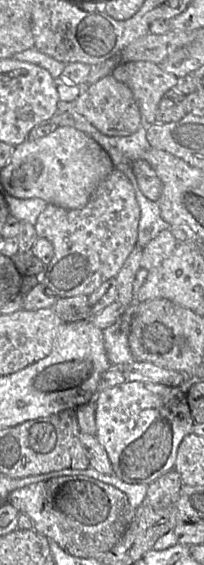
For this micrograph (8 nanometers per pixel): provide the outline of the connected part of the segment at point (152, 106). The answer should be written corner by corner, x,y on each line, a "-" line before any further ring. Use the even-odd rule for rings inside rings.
150,61
121,63
112,70
111,75
130,88
138,104
142,124
146,126
156,122
161,98
175,87
178,79

